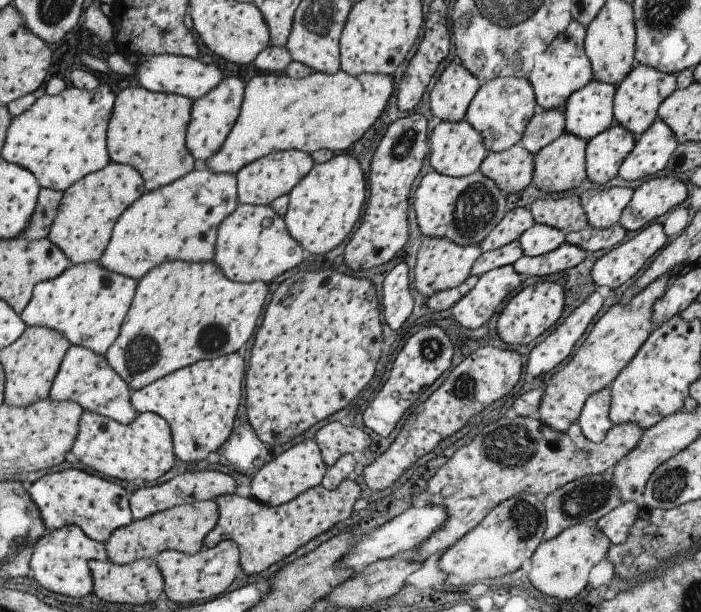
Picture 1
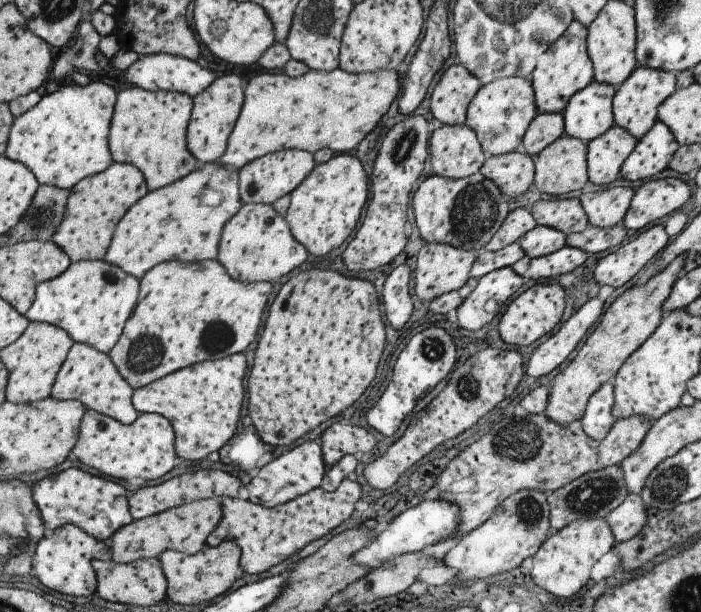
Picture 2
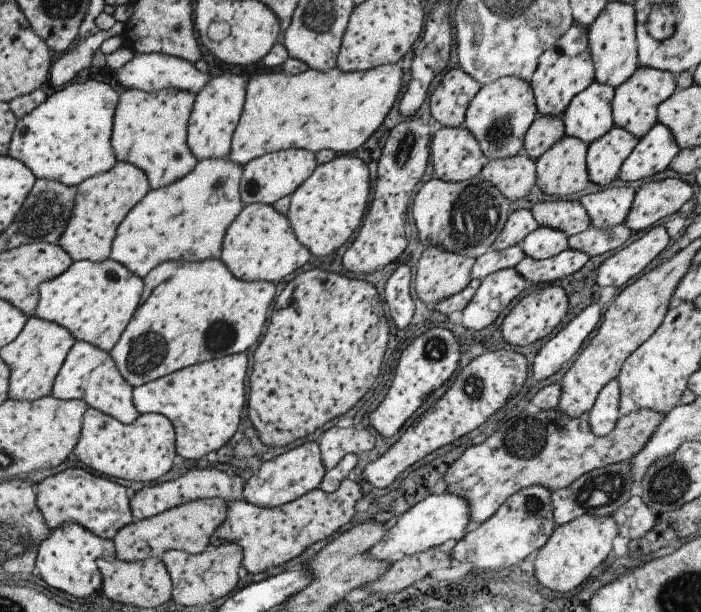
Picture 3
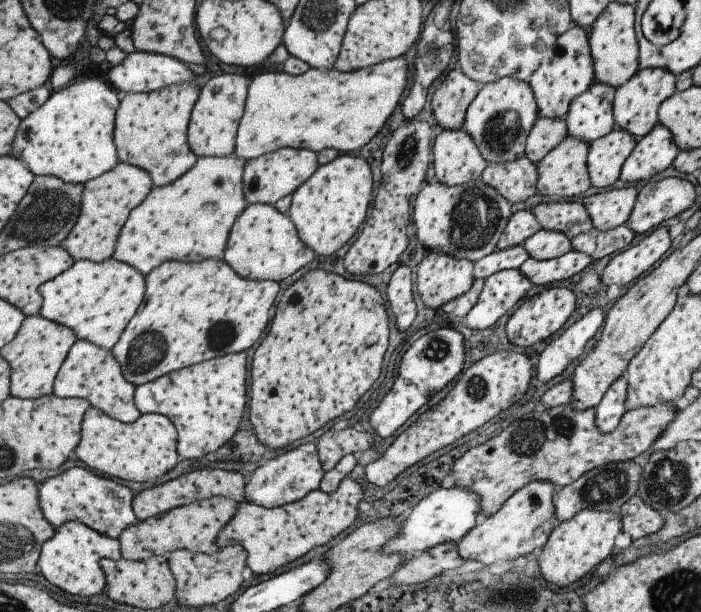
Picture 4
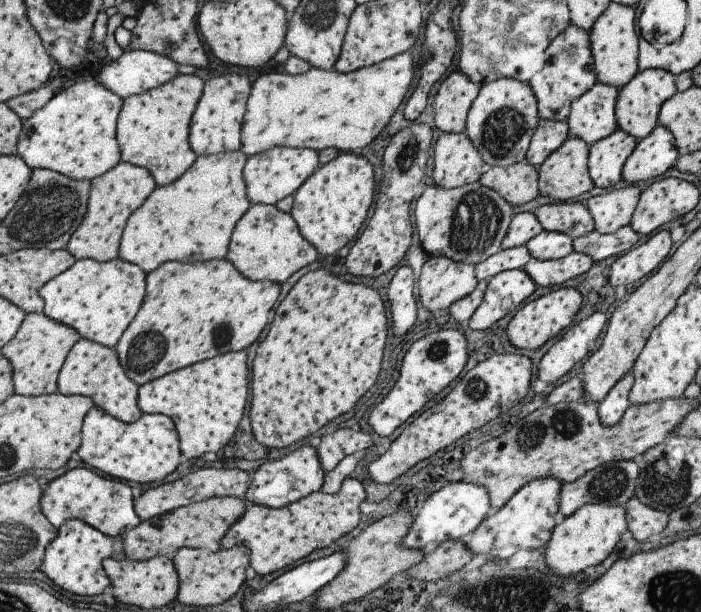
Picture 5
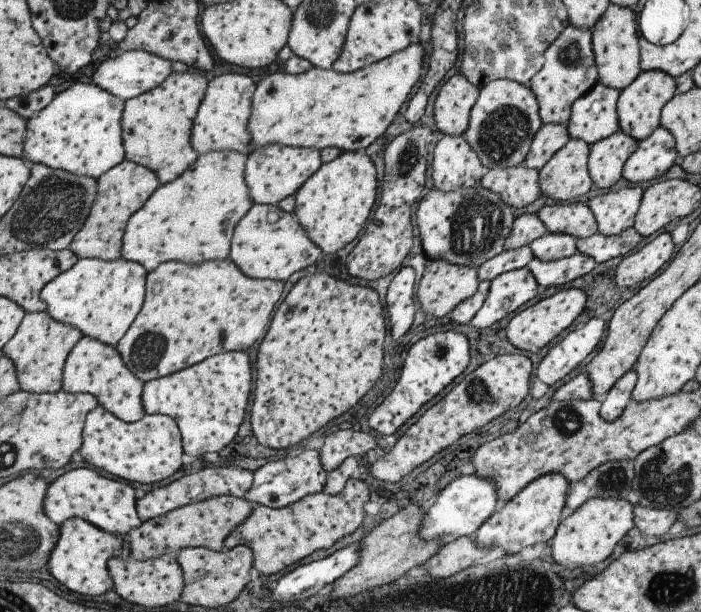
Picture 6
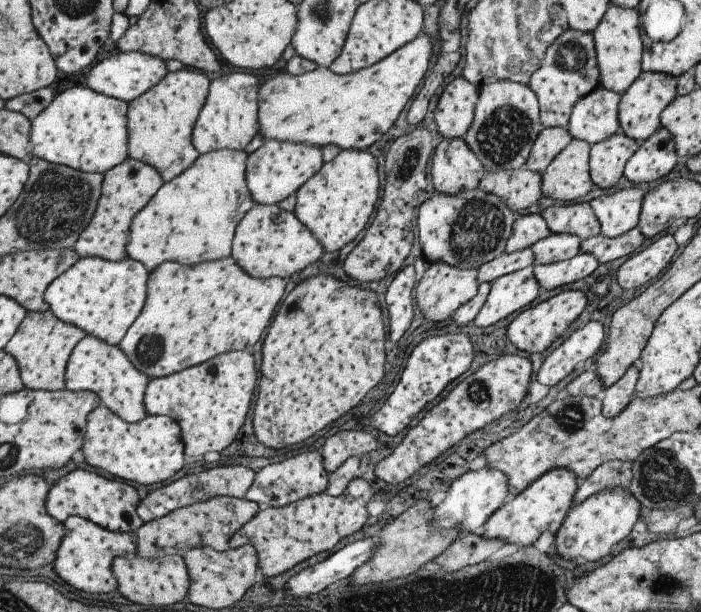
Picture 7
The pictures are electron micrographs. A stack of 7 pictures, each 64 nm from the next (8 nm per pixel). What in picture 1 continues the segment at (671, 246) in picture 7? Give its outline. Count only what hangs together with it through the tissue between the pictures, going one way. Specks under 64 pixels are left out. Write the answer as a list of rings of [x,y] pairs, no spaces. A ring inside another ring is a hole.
[[[660,224],[647,225],[639,234],[610,249],[593,263],[590,270],[593,282],[597,286],[618,288],[633,278],[639,268],[665,246],[665,240],[667,235]]]

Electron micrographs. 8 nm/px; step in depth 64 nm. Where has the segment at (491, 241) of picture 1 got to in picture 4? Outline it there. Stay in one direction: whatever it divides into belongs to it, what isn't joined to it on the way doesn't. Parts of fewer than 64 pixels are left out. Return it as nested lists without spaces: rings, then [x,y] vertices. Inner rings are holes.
[[[517,211],[511,213],[503,234],[496,242],[496,250],[521,245],[522,242],[540,229],[531,211]]]

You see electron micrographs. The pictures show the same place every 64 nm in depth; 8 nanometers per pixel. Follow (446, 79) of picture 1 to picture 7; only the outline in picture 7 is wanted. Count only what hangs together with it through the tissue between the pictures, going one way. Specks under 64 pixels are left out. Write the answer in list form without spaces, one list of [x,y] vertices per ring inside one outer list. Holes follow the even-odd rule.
[[[462,77],[454,78],[443,88],[433,111],[437,132],[443,138],[461,138],[473,119],[479,88]]]

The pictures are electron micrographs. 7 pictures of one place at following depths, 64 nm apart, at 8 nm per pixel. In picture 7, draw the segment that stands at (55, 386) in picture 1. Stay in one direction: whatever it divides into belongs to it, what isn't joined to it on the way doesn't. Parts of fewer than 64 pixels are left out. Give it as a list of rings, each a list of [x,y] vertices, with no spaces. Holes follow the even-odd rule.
[[[89,335],[73,347],[65,366],[64,389],[94,393],[101,405],[129,424],[139,422],[147,415],[142,402],[147,384],[145,374],[129,364],[127,356],[117,345],[109,345]]]

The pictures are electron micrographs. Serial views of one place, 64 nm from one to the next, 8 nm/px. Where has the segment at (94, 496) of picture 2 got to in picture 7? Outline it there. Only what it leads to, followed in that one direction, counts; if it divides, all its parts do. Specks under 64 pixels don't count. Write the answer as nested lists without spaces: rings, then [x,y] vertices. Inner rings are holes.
[[[73,470],[49,488],[45,498],[45,512],[57,522],[63,523],[69,516],[77,516],[109,532],[127,533],[144,524],[136,514],[138,503],[135,488],[123,480],[107,480],[86,470]]]

